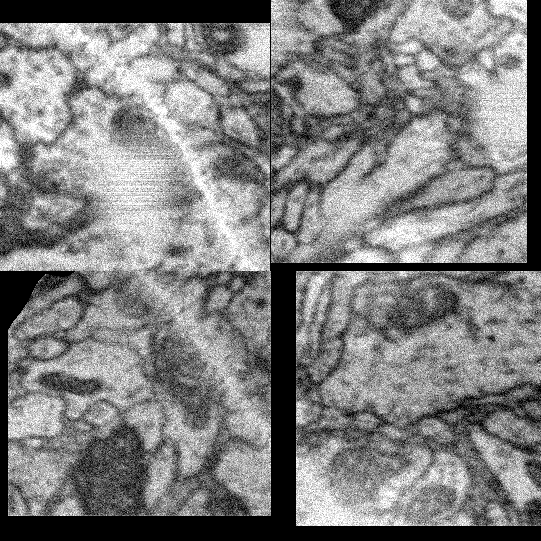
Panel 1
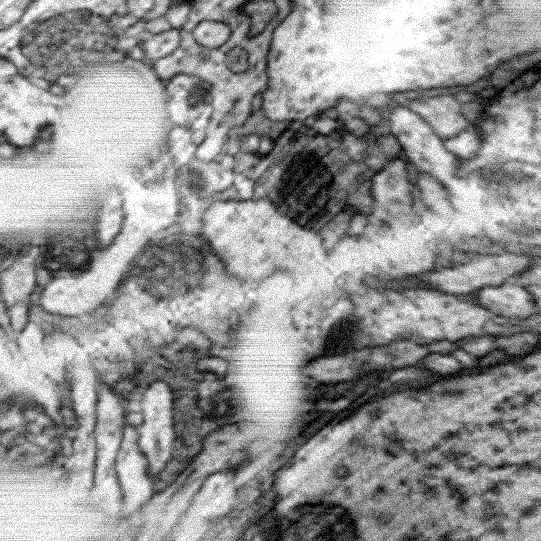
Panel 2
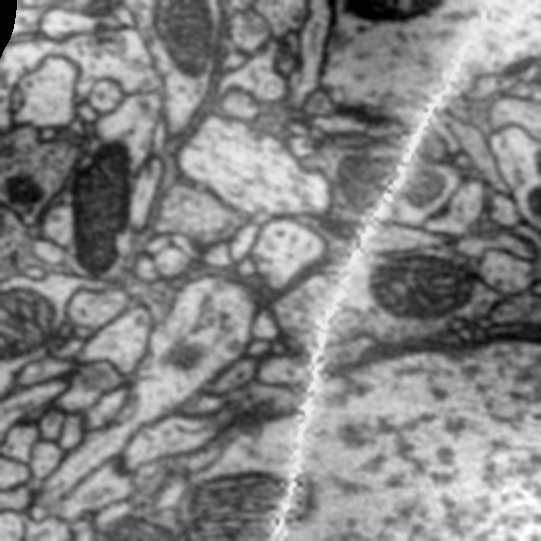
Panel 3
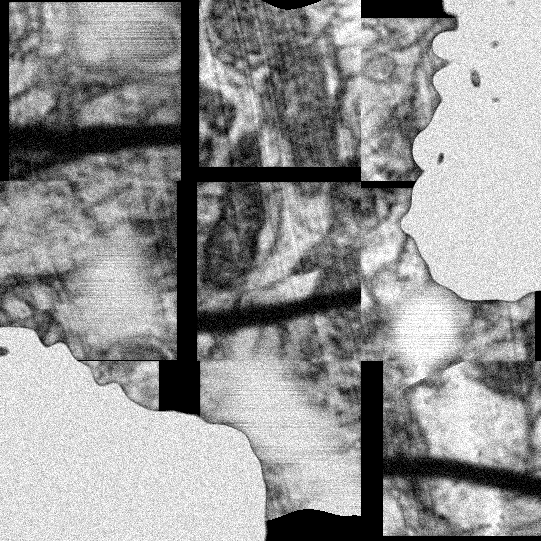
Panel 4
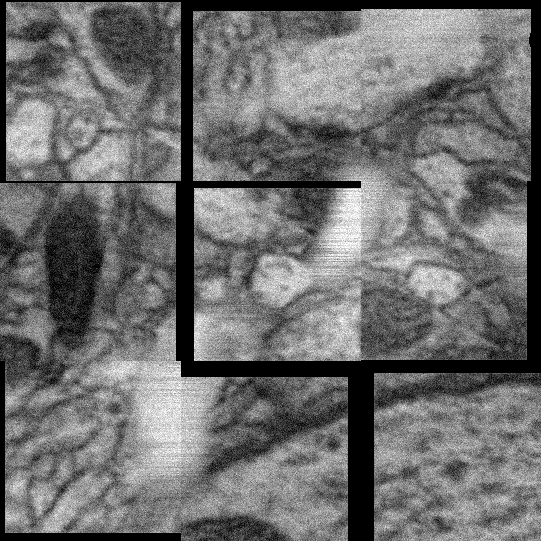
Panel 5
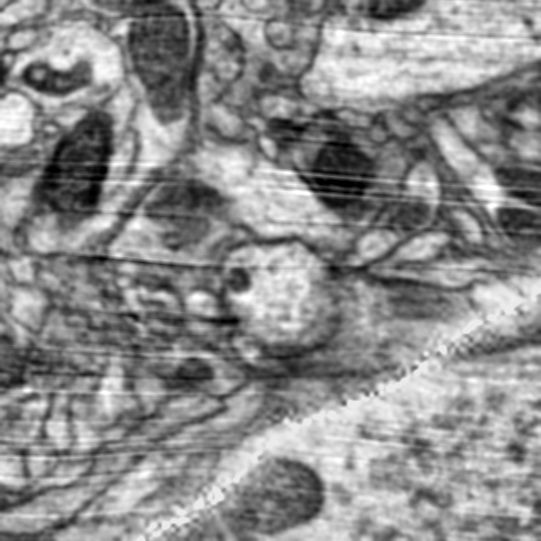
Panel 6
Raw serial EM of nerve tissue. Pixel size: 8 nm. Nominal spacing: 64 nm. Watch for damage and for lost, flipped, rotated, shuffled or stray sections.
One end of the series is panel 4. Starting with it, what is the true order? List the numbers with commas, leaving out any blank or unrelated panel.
4, 2, 6, 1, 3, 5

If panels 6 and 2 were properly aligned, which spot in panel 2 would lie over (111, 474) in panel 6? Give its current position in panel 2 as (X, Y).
(161, 527)

